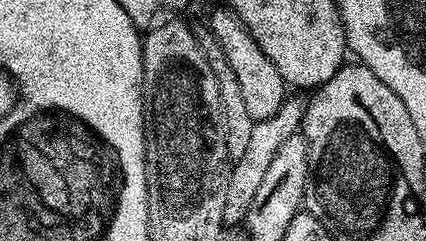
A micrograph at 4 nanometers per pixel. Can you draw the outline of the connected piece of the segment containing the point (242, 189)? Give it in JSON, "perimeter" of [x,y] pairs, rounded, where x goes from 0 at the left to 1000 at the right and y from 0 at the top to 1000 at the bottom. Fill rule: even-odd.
{"perimeter":[[[704,394],[669,398],[662,444],[634,477],[634,494],[592,502],[582,539],[582,585],[568,627],[568,660],[545,668],[535,722],[535,805],[531,809],[531,876],[526,880],[528,921],[570,921],[575,884],[587,876],[587,842],[596,842],[596,809],[606,809],[606,776],[634,697],[634,672],[643,664],[643,639],[653,610],[681,577],[681,560],[707,548],[714,481],[723,456],[723,419],[704,407]],[[695,398],[695,402],[685,402]]]}

